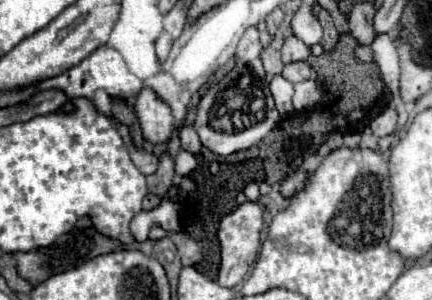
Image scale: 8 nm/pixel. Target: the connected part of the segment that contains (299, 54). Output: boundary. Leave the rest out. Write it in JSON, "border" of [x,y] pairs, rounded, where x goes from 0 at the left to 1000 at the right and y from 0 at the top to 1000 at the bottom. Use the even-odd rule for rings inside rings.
{"border":[[[685,120],[662,127],[662,140],[653,153],[653,207],[657,213],[713,200],[713,187],[718,187],[718,160],[699,133],[690,133]]]}

